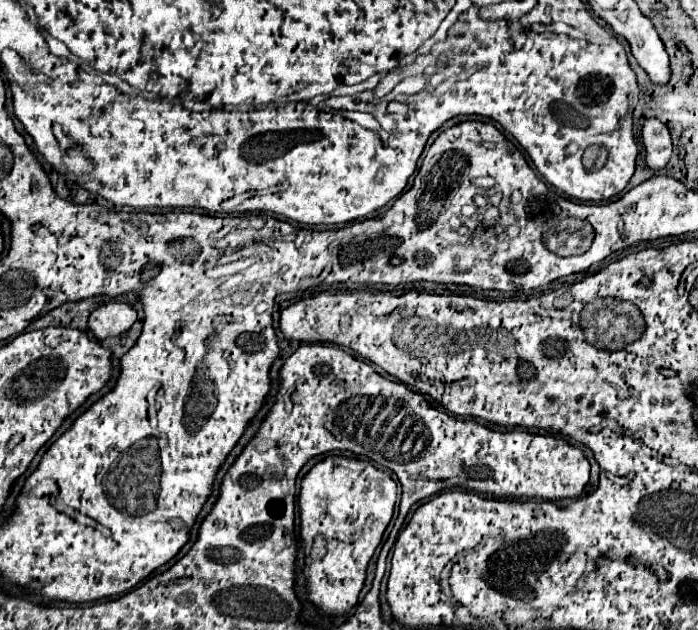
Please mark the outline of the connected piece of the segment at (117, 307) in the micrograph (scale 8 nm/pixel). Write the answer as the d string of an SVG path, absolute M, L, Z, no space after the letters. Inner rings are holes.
M110 302L96 308L90 314L88 328L98 340L104 340L128 332L134 322L136 322L136 310L132 306L124 302Z

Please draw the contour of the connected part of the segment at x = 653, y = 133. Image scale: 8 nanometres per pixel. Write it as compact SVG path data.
M650 118L644 122L642 140L644 140L644 148L646 148L648 168L662 170L672 156L672 142L670 142L668 128L660 120Z

